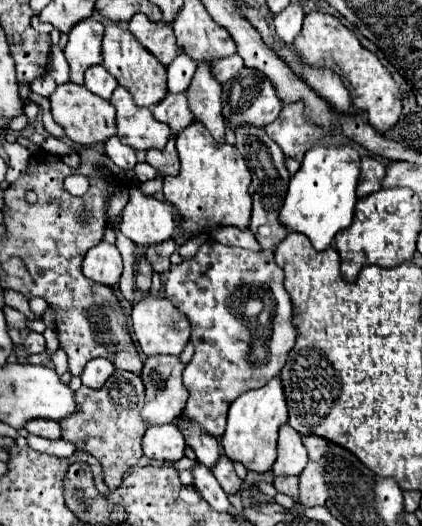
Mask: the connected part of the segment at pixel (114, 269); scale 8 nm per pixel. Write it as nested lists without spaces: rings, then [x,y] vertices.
[[[101,240],[97,246],[93,246],[83,262],[83,274],[91,278],[93,282],[105,284],[105,286],[115,286],[121,278],[123,264],[121,264],[121,254],[115,248],[115,244],[109,244]]]

